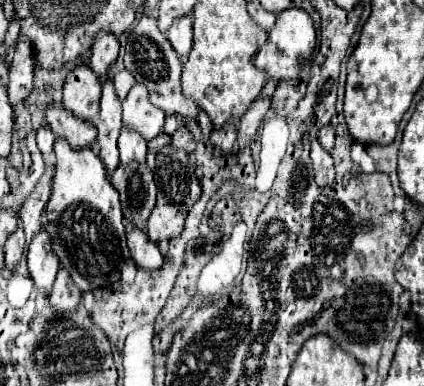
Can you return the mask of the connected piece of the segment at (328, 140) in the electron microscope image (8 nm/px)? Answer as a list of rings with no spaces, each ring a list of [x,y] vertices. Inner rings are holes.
[[[332,125],[320,129],[318,141],[320,141],[320,145],[324,147],[326,153],[332,153],[332,149],[334,149],[334,129],[332,129]]]

